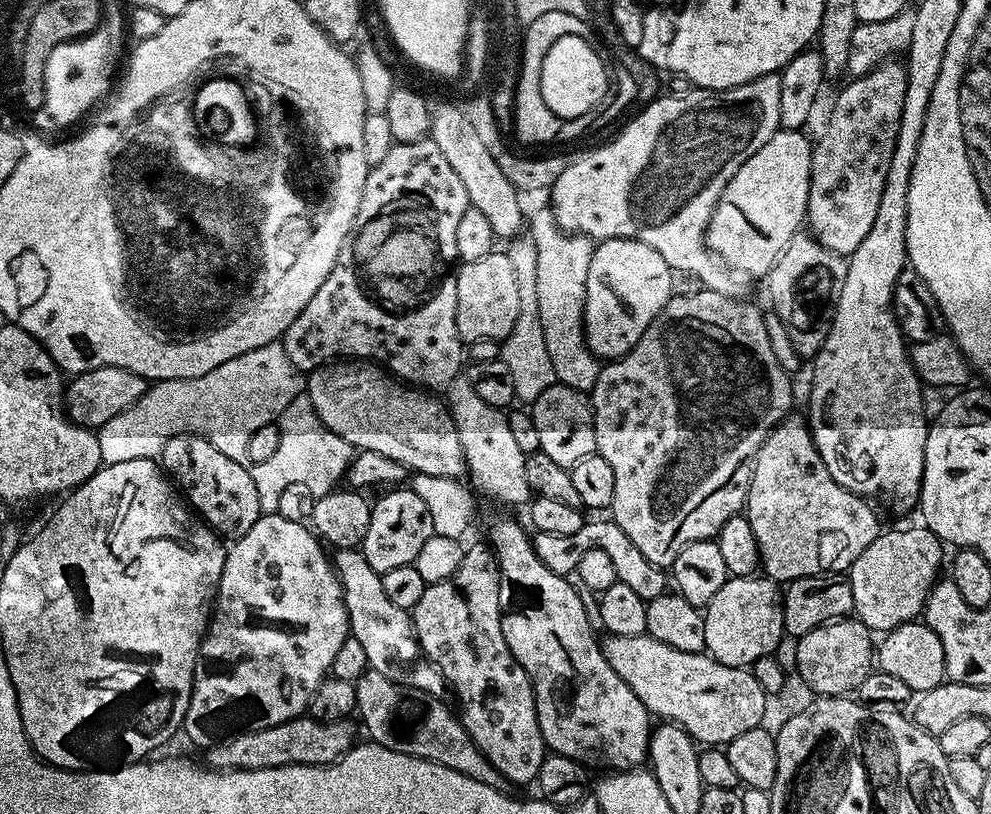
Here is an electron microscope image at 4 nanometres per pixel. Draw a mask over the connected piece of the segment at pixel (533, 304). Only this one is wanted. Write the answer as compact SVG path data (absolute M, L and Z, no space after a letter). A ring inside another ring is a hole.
M519 236L509 241L506 251L513 263L518 283L519 310L514 330L501 345L501 359L506 362L513 375L517 399L521 403L524 401L524 404L531 404L557 381L550 363L550 354L546 352L545 335L538 314L538 250L530 236Z

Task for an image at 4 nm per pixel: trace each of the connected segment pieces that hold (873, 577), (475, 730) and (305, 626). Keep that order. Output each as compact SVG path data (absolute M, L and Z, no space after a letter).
M917 526L917 528L896 528L893 532L888 530L881 531L878 538L874 538L874 542L870 542L870 546L866 546L866 550L862 550L862 554L858 554L858 558L852 563L851 568L846 573L846 579L850 590L854 594L854 616L855 619L861 620L868 627L868 630L886 630L892 632L898 626L903 624L913 623L923 613L924 603L927 602L928 596L932 593L932 588L941 579L940 563L944 560L945 549L942 547L942 542L934 535L929 528Z
M487 543L468 544L464 557L462 558L462 566L458 566L458 570L450 578L446 578L437 584L429 584L425 587L422 598L418 598L418 606L411 609L412 625L416 627L416 641L420 643L420 651L427 656L440 673L444 675L445 681L450 685L450 692L460 699L460 708L458 715L460 721L463 722L465 730L470 734L470 738L474 742L474 746L478 746L478 750L488 759L490 766L494 766L494 770L498 770L498 774L502 774L507 778L509 785L529 784L535 781L538 769L542 767L546 755L544 739L542 738L542 730L538 726L538 710L536 709L536 695L532 689L530 678L526 674L526 670L522 670L522 666L514 658L512 651L506 646L506 638L502 634L502 622L500 621L500 565L497 561L495 552Z
M281 514L261 515L246 534L231 541L226 551L226 562L222 570L220 588L216 591L216 599L212 610L212 618L208 621L208 631L204 641L200 643L200 656L196 659L196 673L192 683L190 706L186 706L186 718L182 725L183 735L188 735L196 744L207 746L221 738L227 738L245 730L255 730L266 726L278 726L278 722L290 722L296 716L303 716L308 711L308 700L318 690L321 682L331 673L334 654L349 636L348 611L344 605L344 591L340 579L336 577L336 569L330 556L327 556L325 545L321 543L315 532L307 523L299 524L288 516Z

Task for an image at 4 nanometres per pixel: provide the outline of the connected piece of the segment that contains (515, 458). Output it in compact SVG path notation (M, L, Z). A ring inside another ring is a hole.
M461 374L448 385L446 389L446 407L452 414L452 421L458 430L458 438L464 447L464 458L470 472L476 475L476 480L493 496L496 500L501 500L504 504L527 505L530 500L528 483L526 482L526 462L528 456L518 447L514 439L513 431L510 430L510 422L507 415L501 409L490 406L490 402L482 402L478 394L474 394L474 386L467 378Z

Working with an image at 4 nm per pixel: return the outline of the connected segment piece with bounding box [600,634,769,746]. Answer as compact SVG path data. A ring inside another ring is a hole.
M647 634L642 636L609 636L600 640L600 650L606 662L610 662L614 674L638 694L638 702L646 706L646 710L661 721L678 724L684 728L700 746L727 746L738 734L746 734L746 730L761 727L764 721L764 707L769 697L758 686L758 678L747 667L724 665L715 657L704 652L683 652L674 650L674 646L666 646L666 642L658 642L658 638Z

